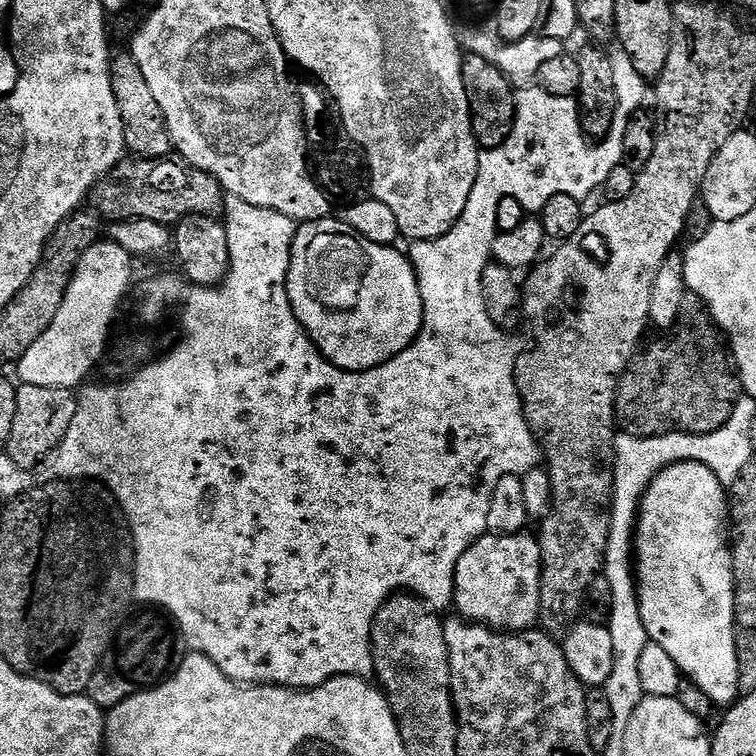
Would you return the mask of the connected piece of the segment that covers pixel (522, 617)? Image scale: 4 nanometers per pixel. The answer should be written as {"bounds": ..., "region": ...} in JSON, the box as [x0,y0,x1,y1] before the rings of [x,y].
{"bounds":[454,531,542,634],"region":[[[527,531],[513,536],[493,536],[485,534],[474,541],[470,550],[458,558],[456,571],[456,598],[454,608],[463,619],[478,624],[487,624],[489,628],[503,630],[509,634],[526,632],[533,627],[536,619],[542,616],[540,610],[540,579],[542,578],[542,550],[535,535],[528,536]]]}

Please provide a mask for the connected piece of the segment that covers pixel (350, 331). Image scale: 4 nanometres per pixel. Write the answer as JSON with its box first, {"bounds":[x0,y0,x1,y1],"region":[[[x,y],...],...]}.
{"bounds":[288,218,424,372],"region":[[[325,218],[323,220],[309,220],[301,223],[296,230],[292,257],[290,258],[290,270],[288,271],[288,297],[292,303],[294,314],[302,325],[313,344],[320,349],[324,357],[339,368],[345,368],[348,372],[365,372],[371,368],[377,368],[380,364],[393,360],[402,350],[406,350],[418,338],[418,334],[424,328],[424,307],[422,306],[422,290],[418,286],[416,272],[412,269],[412,261],[407,255],[399,252],[399,247],[390,244],[370,242],[370,238],[362,238],[350,226],[346,226],[339,218]]]}

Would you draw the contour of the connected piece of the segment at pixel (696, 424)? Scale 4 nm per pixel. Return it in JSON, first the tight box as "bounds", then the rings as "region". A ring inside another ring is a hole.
{"bounds":[616,310,742,437],"region":[[[700,310],[700,313],[698,313],[697,316],[688,316],[688,317],[687,316],[688,315],[685,315],[683,317],[683,319],[681,319],[679,321],[679,323],[677,323],[676,327],[673,328],[673,329],[671,329],[671,331],[669,331],[667,333],[667,335],[665,335],[665,336],[668,336],[668,337],[665,338],[665,340],[660,340],[660,341],[657,342],[657,344],[650,345],[648,349],[646,349],[647,347],[645,347],[643,349],[643,351],[641,351],[639,353],[639,355],[637,355],[635,357],[635,359],[633,359],[631,361],[631,363],[629,363],[629,366],[628,366],[627,370],[624,372],[624,375],[621,376],[621,378],[620,378],[620,384],[618,385],[618,387],[616,387],[616,418],[617,418],[619,427],[621,429],[623,429],[623,431],[625,433],[628,433],[630,435],[634,435],[634,436],[640,436],[640,437],[645,437],[645,436],[660,436],[660,435],[664,435],[664,434],[670,434],[671,432],[688,432],[690,435],[708,435],[712,431],[716,431],[720,427],[724,426],[726,424],[727,420],[730,418],[730,416],[732,414],[734,414],[734,410],[736,408],[736,404],[737,404],[737,402],[739,402],[740,398],[742,397],[742,389],[740,387],[740,377],[739,377],[739,375],[738,375],[738,373],[737,373],[737,371],[736,371],[736,369],[734,367],[733,361],[730,359],[729,353],[726,351],[725,345],[723,343],[721,343],[722,345],[716,344],[716,343],[719,342],[719,340],[722,340],[722,333],[721,333],[720,329],[716,327],[713,319],[711,317],[711,315],[709,315],[709,313],[707,311]],[[711,344],[716,344],[716,345],[713,346],[712,352],[713,352],[714,355],[716,355],[717,362],[720,363],[720,372],[696,372],[700,368],[700,360],[699,360],[698,357],[696,357],[696,348],[700,348],[700,347],[708,348],[708,347],[711,346]]]}

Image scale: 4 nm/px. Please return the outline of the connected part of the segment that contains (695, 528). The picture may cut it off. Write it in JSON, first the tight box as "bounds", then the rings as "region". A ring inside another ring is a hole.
{"bounds":[634,461,741,706],"region":[[[679,461],[668,468],[663,468],[644,489],[640,497],[640,509],[634,533],[634,572],[638,577],[638,595],[640,597],[640,613],[646,626],[646,634],[651,643],[662,646],[670,658],[680,667],[681,673],[691,683],[699,686],[702,694],[710,694],[710,698],[718,706],[731,706],[741,695],[740,671],[738,670],[738,654],[736,653],[736,579],[732,573],[732,549],[730,547],[730,500],[726,495],[726,487],[715,476],[713,470],[696,461]]]}

